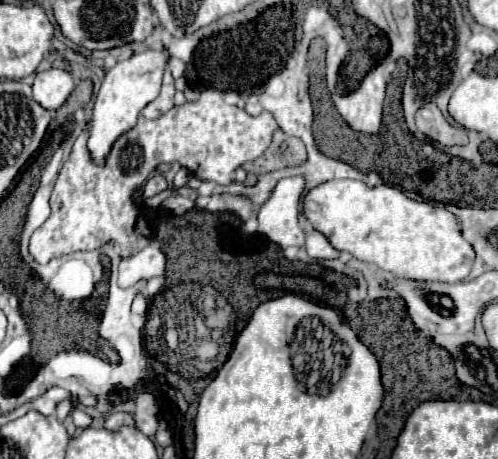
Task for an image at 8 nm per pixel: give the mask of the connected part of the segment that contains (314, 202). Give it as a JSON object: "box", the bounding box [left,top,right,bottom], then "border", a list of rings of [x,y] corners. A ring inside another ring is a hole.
{"box":[304,171,476,282],"border":[[[374,171],[362,174],[366,174],[366,180],[362,180],[364,182],[330,180],[308,190],[304,196],[304,216],[336,250],[344,250],[362,262],[370,262],[394,278],[460,282],[470,274],[476,256],[474,248],[464,240],[460,220],[448,212],[444,204],[408,198],[402,189],[385,183]]]}

